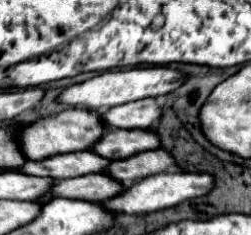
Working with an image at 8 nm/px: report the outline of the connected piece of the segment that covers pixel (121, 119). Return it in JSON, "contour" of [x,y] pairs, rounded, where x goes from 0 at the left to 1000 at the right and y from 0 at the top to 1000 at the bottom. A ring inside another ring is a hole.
{"contour":[[[618,421],[498,438],[402,481],[410,532],[458,549],[594,549],[625,532],[633,498],[641,498],[641,447]]]}

